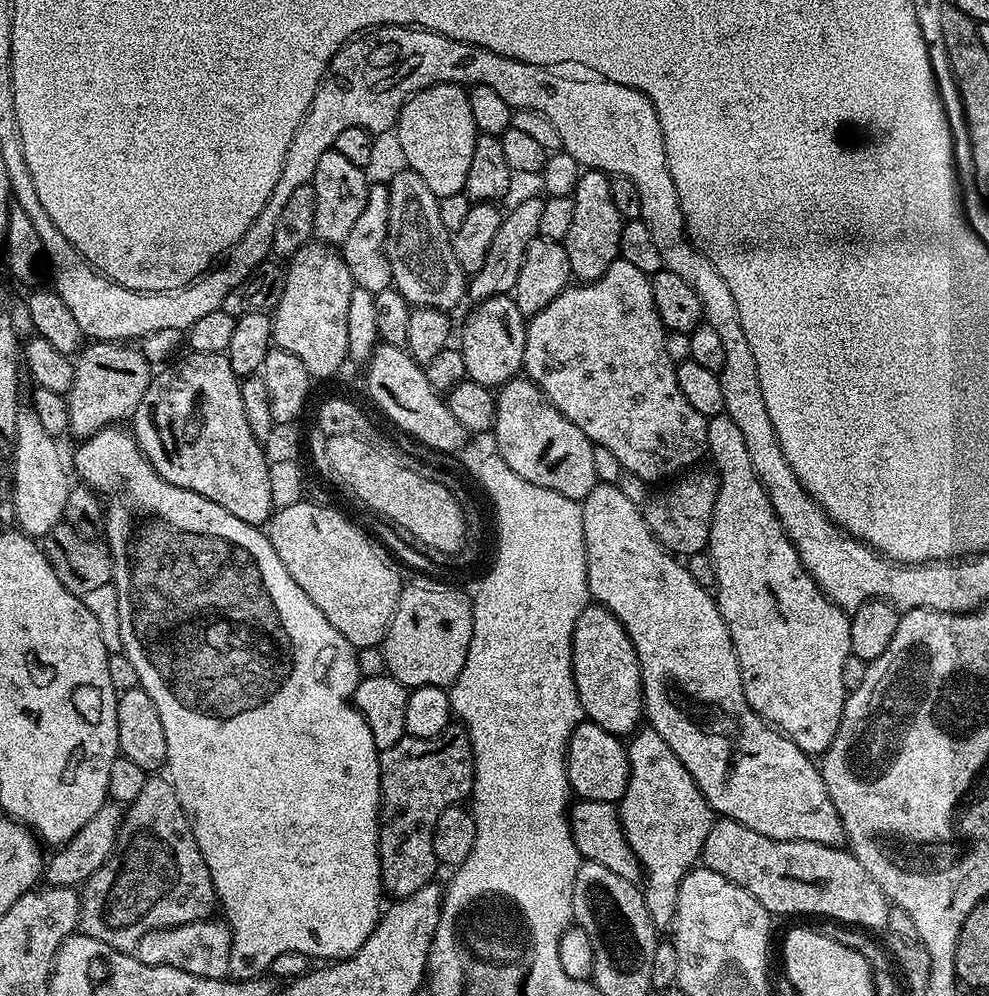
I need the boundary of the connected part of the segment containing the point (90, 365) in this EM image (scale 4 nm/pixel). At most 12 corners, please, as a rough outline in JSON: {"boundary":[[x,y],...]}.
{"boundary":[[124,342],[89,343],[66,399],[68,432],[131,421],[154,375]]}

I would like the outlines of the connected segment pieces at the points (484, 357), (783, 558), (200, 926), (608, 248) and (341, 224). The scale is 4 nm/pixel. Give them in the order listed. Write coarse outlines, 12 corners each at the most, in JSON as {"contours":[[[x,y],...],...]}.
{"contours":[[[511,295],[479,301],[458,347],[465,377],[499,389],[524,367]],[[727,414],[707,553],[742,694],[834,742],[850,616],[802,566]],[[220,918],[156,928],[135,957],[202,978],[228,976],[232,932]],[[581,171],[563,240],[572,276],[602,278],[622,217],[607,172]],[[318,158],[313,233],[343,246],[368,201],[365,169]]]}

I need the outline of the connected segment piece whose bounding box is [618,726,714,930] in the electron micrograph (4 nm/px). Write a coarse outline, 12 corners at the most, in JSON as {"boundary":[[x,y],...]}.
{"boundary":[[641,726],[618,801],[646,910],[671,929],[714,813],[690,770]]}

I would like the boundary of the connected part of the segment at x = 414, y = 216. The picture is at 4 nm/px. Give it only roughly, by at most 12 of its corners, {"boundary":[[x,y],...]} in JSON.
{"boundary":[[387,181],[388,261],[417,308],[452,307],[466,274],[437,196]]}

